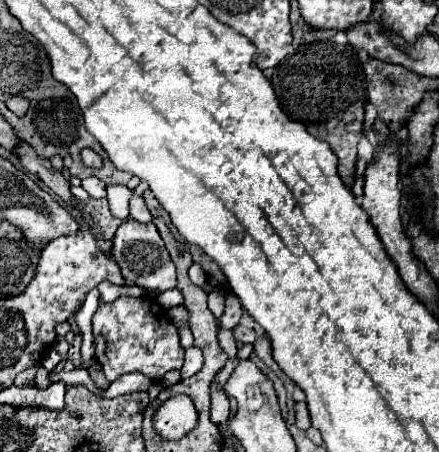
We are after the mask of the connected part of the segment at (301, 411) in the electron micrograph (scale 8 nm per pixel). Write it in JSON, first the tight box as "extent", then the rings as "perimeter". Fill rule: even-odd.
{"extent":[296,403,310,431],"perimeter":[[[296,403],[296,425],[306,431],[310,427],[310,415],[308,415],[308,407],[306,403]]]}

